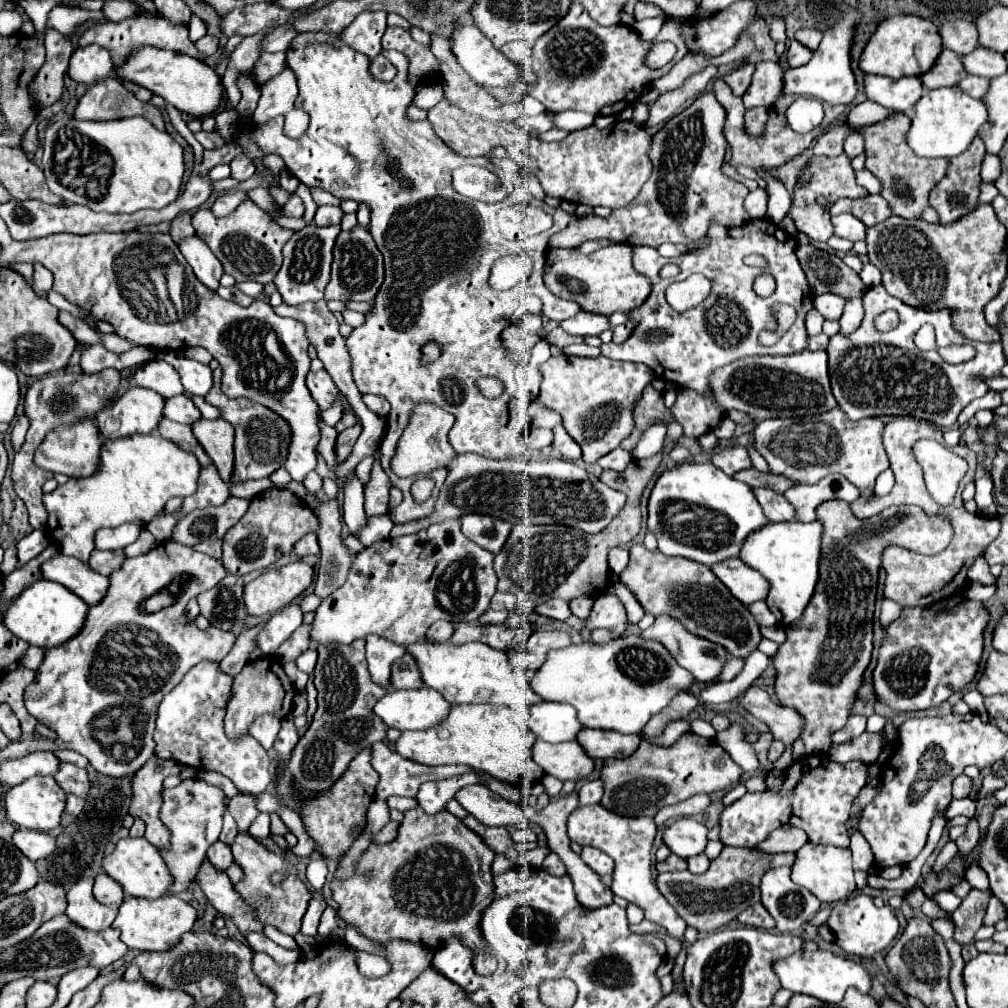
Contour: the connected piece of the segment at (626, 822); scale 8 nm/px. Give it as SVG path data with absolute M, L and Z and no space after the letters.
M600 803L578 807L568 815L568 837L570 841L586 847L592 845L604 853L608 853L616 867L614 867L614 881L612 881L612 893L618 897L624 897L626 901L632 901L644 909L644 917L650 921L660 923L668 929L672 937L683 942L683 930L686 923L676 915L674 907L660 895L656 889L656 883L650 873L650 849L656 835L656 825L652 817L620 817L608 809L604 809Z

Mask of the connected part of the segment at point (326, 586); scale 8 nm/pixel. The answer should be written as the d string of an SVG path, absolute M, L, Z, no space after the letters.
M318 499L312 511L320 521L316 531L318 545L320 545L320 567L316 573L314 589L316 595L328 597L346 581L354 553L342 547L338 499Z

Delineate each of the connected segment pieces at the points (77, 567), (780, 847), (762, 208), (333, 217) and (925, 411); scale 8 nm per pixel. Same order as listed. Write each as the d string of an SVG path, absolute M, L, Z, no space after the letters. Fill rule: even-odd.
M54 555L40 565L40 573L48 581L56 581L76 593L88 605L100 603L108 589L108 577L94 573L86 563L68 555Z
M780 827L766 841L756 845L756 849L766 851L766 853L796 853L802 845L808 843L808 837L802 829L796 827Z
M756 189L756 191L748 193L748 197L746 197L744 203L746 203L748 213L766 213L766 201L768 201L766 191Z
M322 205L322 207L318 207L318 211L316 211L314 223L316 223L318 227L328 227L328 225L340 223L340 217L342 217L340 207L334 207L334 205Z
M882 285L868 289L864 295L864 311L866 315L862 325L850 337L842 337L842 333L830 337L826 349L832 393L838 401L838 407L852 421L878 415L910 415L948 429L956 423L958 413L972 399L982 397L988 391L986 383L974 377L996 377L1000 375L1000 367L1006 363L1000 343L974 343L974 359L958 365L946 363L936 349L920 351L912 337L924 323L934 325L936 347L958 345L958 341L960 345L966 345L966 339L952 329L950 311L922 311L908 307L896 297L890 297ZM889 309L900 313L900 323L894 331L878 333L872 321L876 315Z

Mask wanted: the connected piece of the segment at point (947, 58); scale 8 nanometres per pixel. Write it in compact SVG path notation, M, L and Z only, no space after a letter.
M942 49L940 57L936 59L936 65L920 77L924 89L938 89L938 87L954 87L962 77L966 75L960 55L952 53L950 49Z

